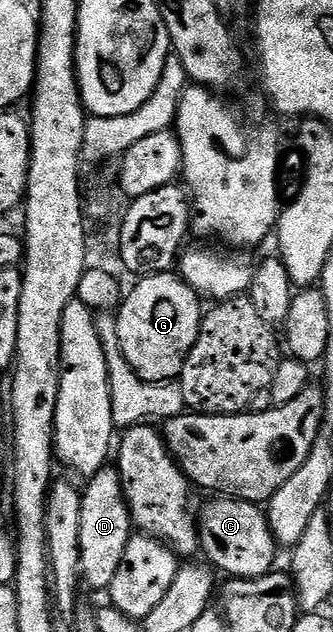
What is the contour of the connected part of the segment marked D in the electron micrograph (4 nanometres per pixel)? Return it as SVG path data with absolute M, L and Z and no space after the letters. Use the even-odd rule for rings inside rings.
M119 468L99 469L93 477L87 478L82 489L82 531L78 539L82 551L80 576L87 588L89 585L92 589L108 590L110 583L114 583L118 563L122 563L126 543L133 535L132 513L128 509L128 500L124 497L124 484Z

